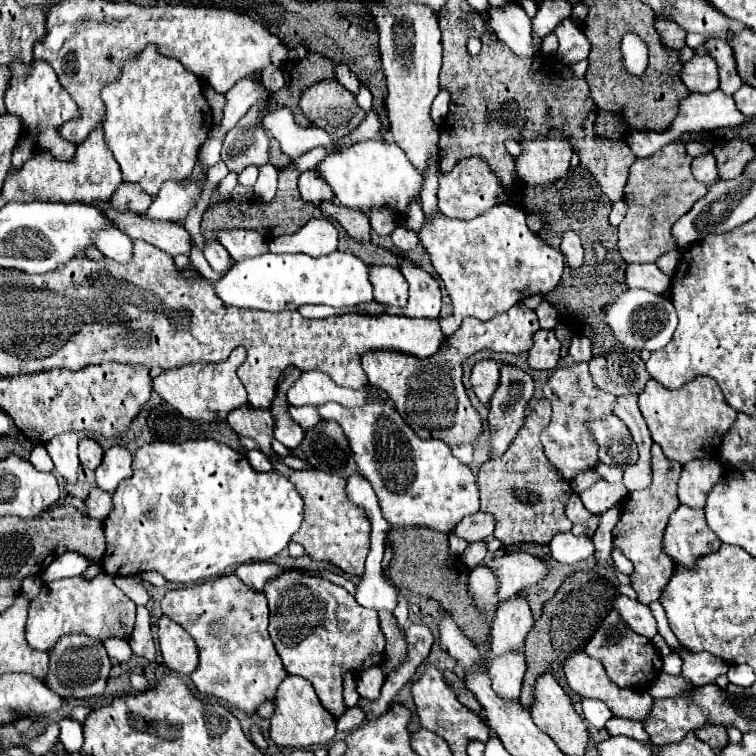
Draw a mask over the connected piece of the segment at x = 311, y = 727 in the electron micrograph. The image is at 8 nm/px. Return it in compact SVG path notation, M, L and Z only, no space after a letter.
M287 676L277 688L275 712L271 716L271 726L269 726L269 736L277 740L275 744L289 748L309 748L331 742L335 732L337 732L335 718L331 718L331 714L321 706L311 682L299 676Z

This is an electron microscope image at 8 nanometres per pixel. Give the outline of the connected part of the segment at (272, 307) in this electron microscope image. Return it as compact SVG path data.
M333 252L329 256L311 258L307 254L261 254L255 258L247 258L237 262L219 282L211 282L219 294L219 298L237 308L255 308L267 312L283 312L283 310L297 310L303 304L325 304L333 308L353 308L373 300L373 288L367 274L367 264L357 256L345 252Z

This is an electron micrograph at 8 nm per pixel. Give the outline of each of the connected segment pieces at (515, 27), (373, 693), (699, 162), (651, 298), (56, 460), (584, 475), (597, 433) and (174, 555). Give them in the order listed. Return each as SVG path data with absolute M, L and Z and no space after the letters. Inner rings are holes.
M503 4L503 6L487 6L489 26L499 36L501 42L505 42L517 56L531 58L537 54L537 48L531 40L531 18L525 14L525 10L515 4Z
M373 666L371 670L363 672L357 680L357 692L361 694L361 698L365 700L377 700L379 692L381 692L381 684L385 680L385 674L381 668Z
M707 154L707 156L701 156L701 158L695 158L693 164L691 164L691 170L693 170L693 176L711 186L715 180L717 180L717 166L715 166L715 158L713 154Z
M627 290L623 292L611 306L605 310L605 320L611 326L615 338L627 346L627 348L639 348L639 350L661 350L671 340L675 328L677 328L677 312L673 304L647 290Z
M67 432L67 434L59 434L53 440L49 440L45 444L55 470L67 478L69 482L77 480L77 468L79 468L79 456L77 456L77 442L79 442L79 434L77 432Z
M591 468L589 470L581 472L577 474L577 476L575 476L575 478L572 480L572 490L575 493L580 494L601 478L601 475L596 471L595 468Z
M609 414L603 420L587 422L587 428L591 430L591 436L595 438L595 444L599 446L599 460L607 466L619 466L637 462L637 446L631 438L631 432L627 426L615 416Z
M187 440L187 442L181 442L181 444L151 442L151 444L141 446L133 454L133 476L123 480L119 484L117 492L113 494L113 510L103 522L107 550L105 550L105 556L101 558L101 566L103 566L105 574L115 576L115 578L117 576L137 576L141 572L155 570L169 582L191 584L191 582L197 582L197 580L207 580L207 578L221 576L231 566L239 566L239 564L245 564L245 562L267 562L269 558L279 554L283 548L287 548L291 536L299 530L301 522L303 522L303 498L295 490L293 482L289 478L285 478L283 474L275 472L275 470L273 472L253 470L243 452L235 452L227 444L219 444L215 440Z

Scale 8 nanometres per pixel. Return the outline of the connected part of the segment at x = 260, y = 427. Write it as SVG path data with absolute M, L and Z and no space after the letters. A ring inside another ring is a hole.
M243 404L231 410L227 422L237 434L253 438L265 452L271 452L271 440L273 440L271 410L255 410L253 406Z

